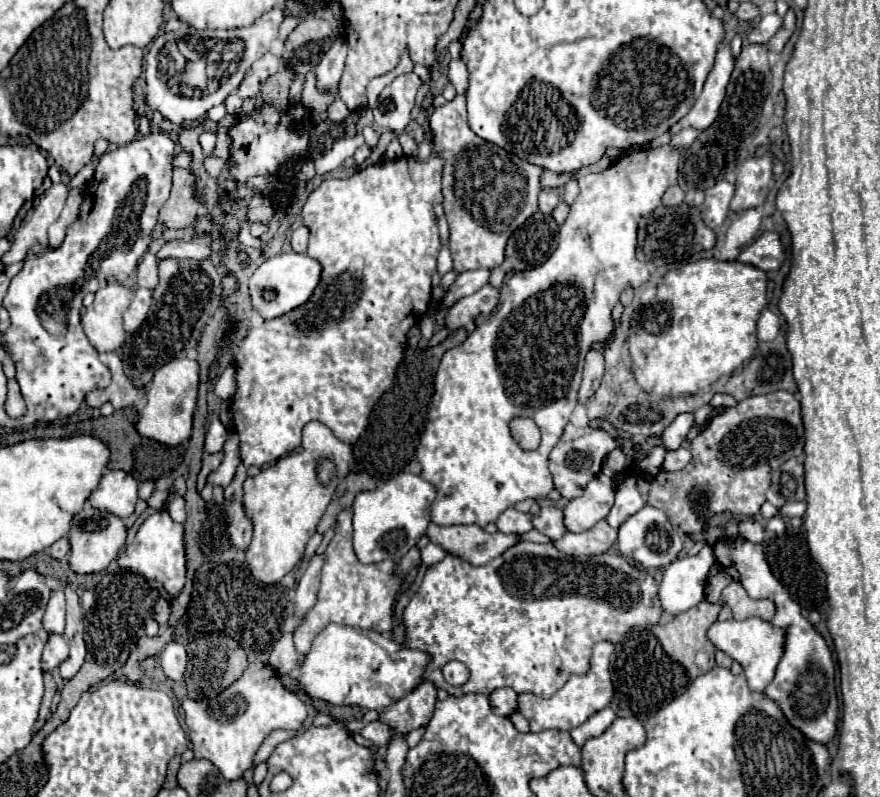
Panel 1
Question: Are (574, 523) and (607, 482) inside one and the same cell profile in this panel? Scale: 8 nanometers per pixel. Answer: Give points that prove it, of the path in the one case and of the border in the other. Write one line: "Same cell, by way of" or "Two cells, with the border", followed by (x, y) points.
Same cell, by way of (589, 504)

